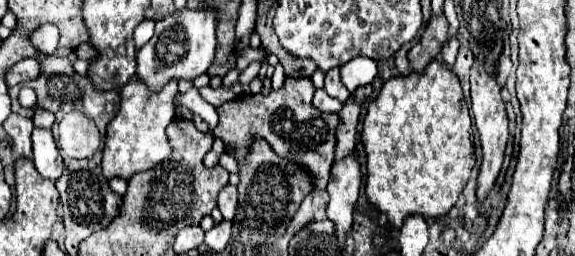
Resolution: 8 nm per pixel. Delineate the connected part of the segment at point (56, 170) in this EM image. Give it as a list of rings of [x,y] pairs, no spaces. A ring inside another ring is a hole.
[[[35,128],[31,134],[33,140],[33,164],[43,178],[57,180],[63,172],[63,160],[55,146],[53,134],[47,128]]]

